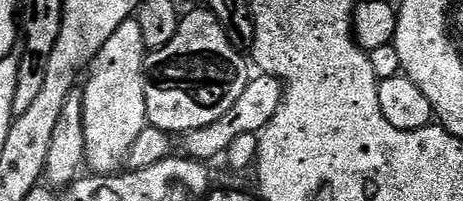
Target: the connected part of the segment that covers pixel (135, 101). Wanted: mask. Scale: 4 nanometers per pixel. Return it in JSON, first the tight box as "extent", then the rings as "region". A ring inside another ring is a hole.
{"extent":[82,17,148,176],"region":[[[130,17],[102,44],[98,56],[86,70],[86,80],[82,97],[84,100],[84,131],[86,132],[86,166],[89,171],[100,176],[111,176],[125,165],[134,140],[138,140],[138,132],[148,125],[146,112],[146,96],[144,95],[144,60],[146,51],[142,40],[142,28],[138,28],[135,17]]]}

